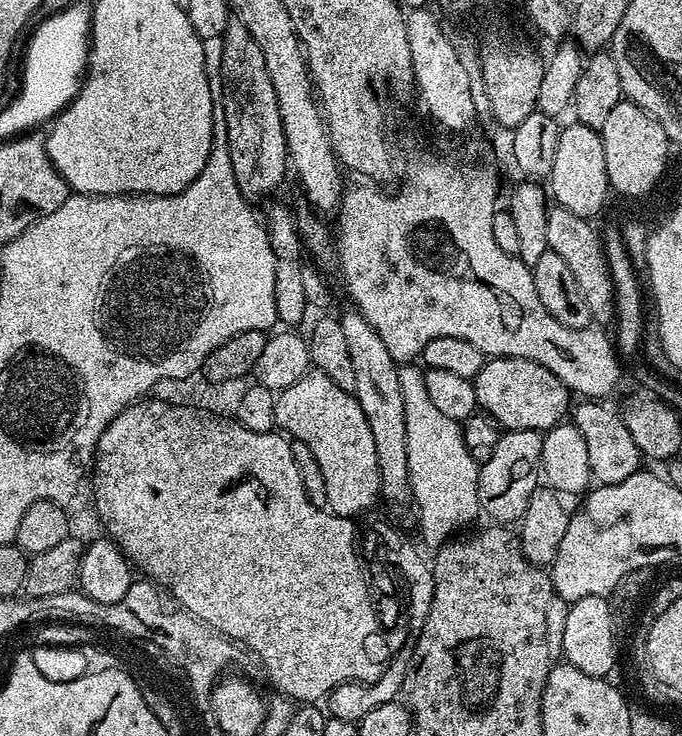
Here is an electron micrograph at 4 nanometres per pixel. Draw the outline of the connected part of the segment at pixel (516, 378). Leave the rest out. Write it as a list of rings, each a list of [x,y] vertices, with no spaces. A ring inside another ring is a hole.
[[[494,356],[488,359],[485,359],[484,365],[482,366],[482,370],[478,375],[476,375],[475,381],[476,385],[476,403],[479,405],[481,409],[487,415],[491,416],[493,420],[496,421],[497,425],[501,429],[507,430],[509,432],[517,432],[518,430],[534,430],[538,433],[545,433],[548,429],[553,428],[555,424],[562,424],[565,423],[566,417],[564,416],[567,414],[569,415],[570,412],[570,404],[568,408],[568,399],[570,399],[570,393],[568,388],[557,376],[554,374],[550,374],[550,370],[546,370],[546,366],[542,366],[538,362],[534,362],[533,360],[527,360],[526,358],[514,358],[513,356]]]

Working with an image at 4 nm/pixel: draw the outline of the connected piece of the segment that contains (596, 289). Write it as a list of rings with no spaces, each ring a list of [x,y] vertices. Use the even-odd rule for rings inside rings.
[[[555,205],[548,211],[546,238],[549,251],[558,254],[569,266],[570,274],[574,274],[574,282],[580,288],[582,298],[586,302],[586,310],[590,310],[593,321],[597,325],[608,326],[613,323],[616,314],[614,278],[610,278],[603,235],[591,224],[593,223],[587,217],[573,214],[565,207]]]

